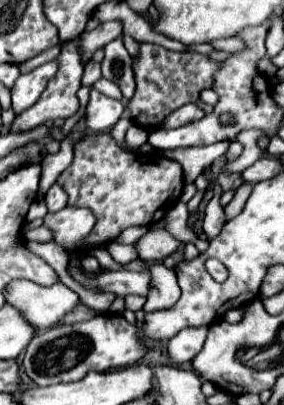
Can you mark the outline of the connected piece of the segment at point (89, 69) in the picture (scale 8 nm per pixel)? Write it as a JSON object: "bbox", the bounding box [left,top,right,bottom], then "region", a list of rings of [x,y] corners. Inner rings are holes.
{"bbox":[82,59,101,85],"region":[[[90,59],[90,61],[84,65],[84,77],[82,77],[82,85],[92,85],[94,81],[98,81],[98,79],[101,77],[101,64]]]}

